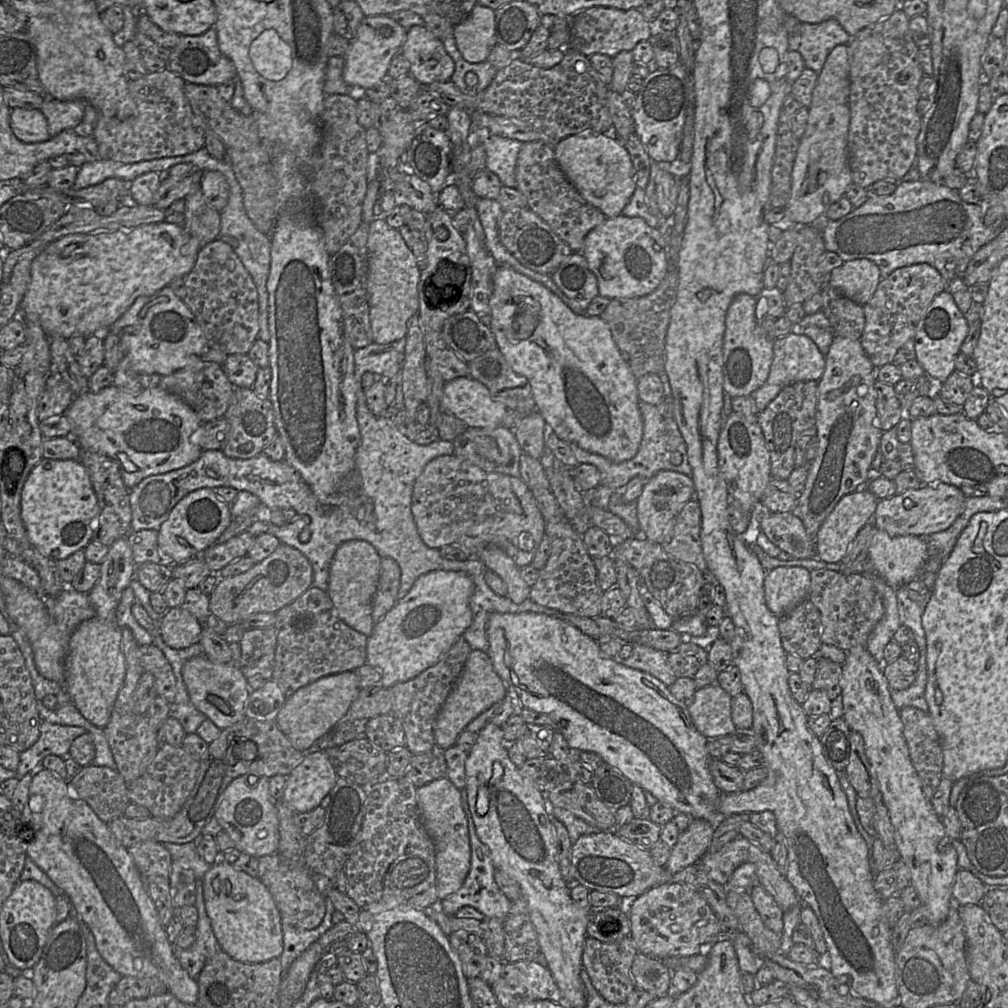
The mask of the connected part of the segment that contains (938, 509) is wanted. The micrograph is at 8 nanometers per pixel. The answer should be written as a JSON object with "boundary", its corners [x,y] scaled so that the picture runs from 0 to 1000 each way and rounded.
{"boundary":[[[936,478],[915,481],[896,490],[872,496],[866,511],[866,522],[883,532],[907,531],[920,533],[940,525],[957,506],[958,492],[948,482]]]}

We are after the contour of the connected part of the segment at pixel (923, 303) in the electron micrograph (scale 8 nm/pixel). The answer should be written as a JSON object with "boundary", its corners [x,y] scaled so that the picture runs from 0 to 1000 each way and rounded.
{"boundary":[[[910,261],[888,267],[880,276],[873,278],[864,297],[856,303],[858,322],[853,335],[854,342],[865,361],[875,364],[885,360],[890,348],[903,336],[907,335],[910,321],[927,295],[938,287],[932,269],[920,261]]]}

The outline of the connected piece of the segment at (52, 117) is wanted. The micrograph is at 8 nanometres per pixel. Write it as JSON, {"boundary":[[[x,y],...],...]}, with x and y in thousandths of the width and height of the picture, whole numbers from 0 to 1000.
{"boundary":[[[45,97],[40,110],[47,118],[48,131],[54,136],[65,128],[74,128],[82,119],[87,102],[83,99],[60,100]]]}

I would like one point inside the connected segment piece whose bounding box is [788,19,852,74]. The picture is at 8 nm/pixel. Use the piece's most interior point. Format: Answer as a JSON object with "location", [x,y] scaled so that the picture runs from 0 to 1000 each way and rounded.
{"location":[808,41]}

